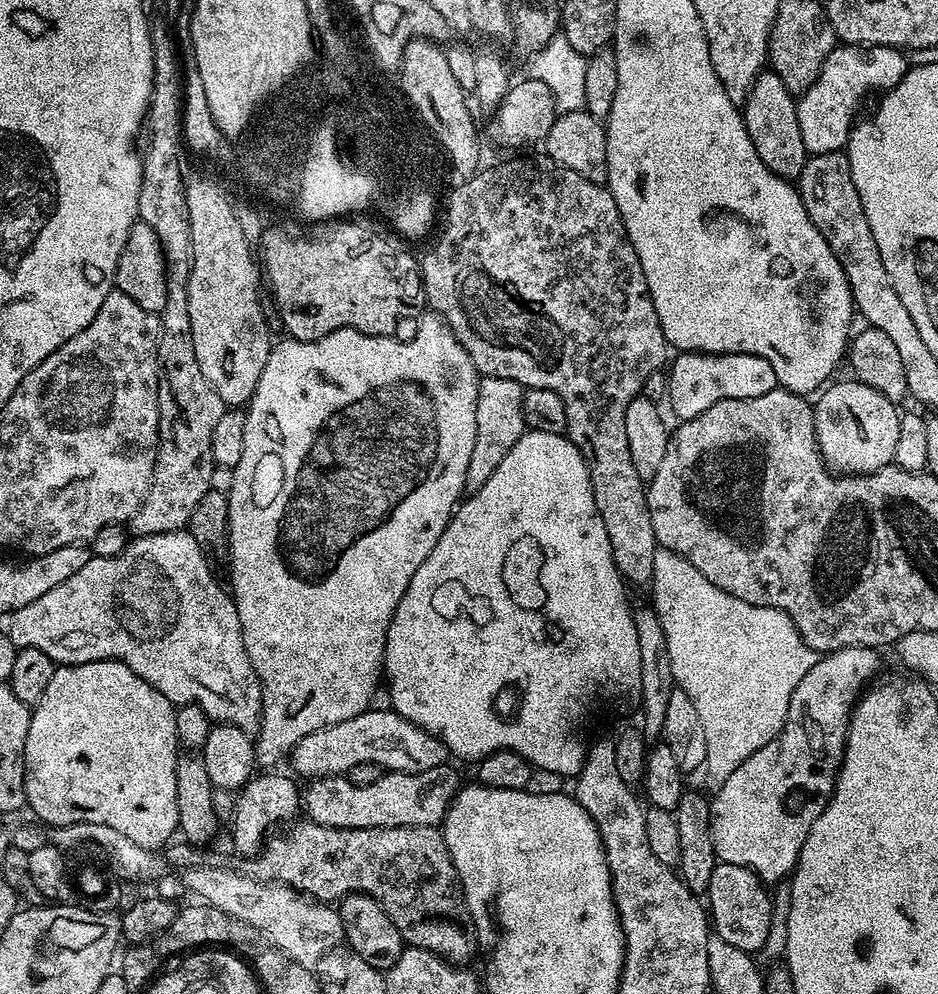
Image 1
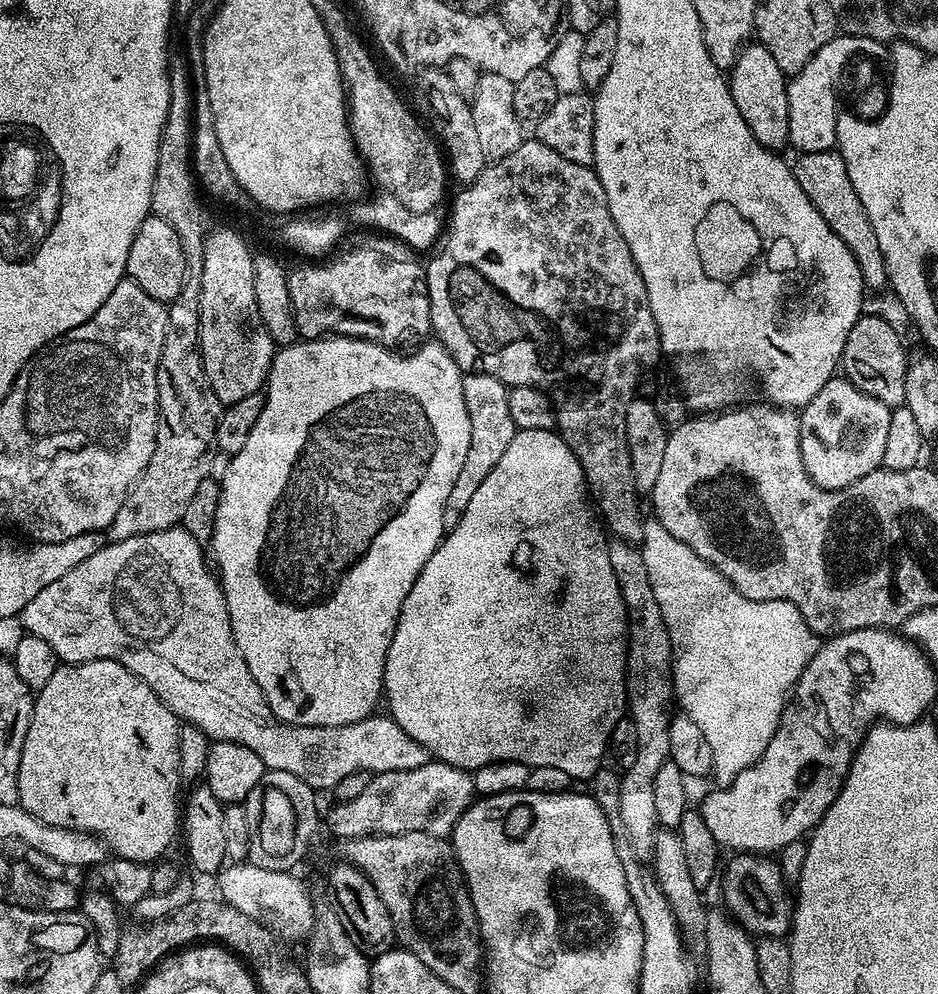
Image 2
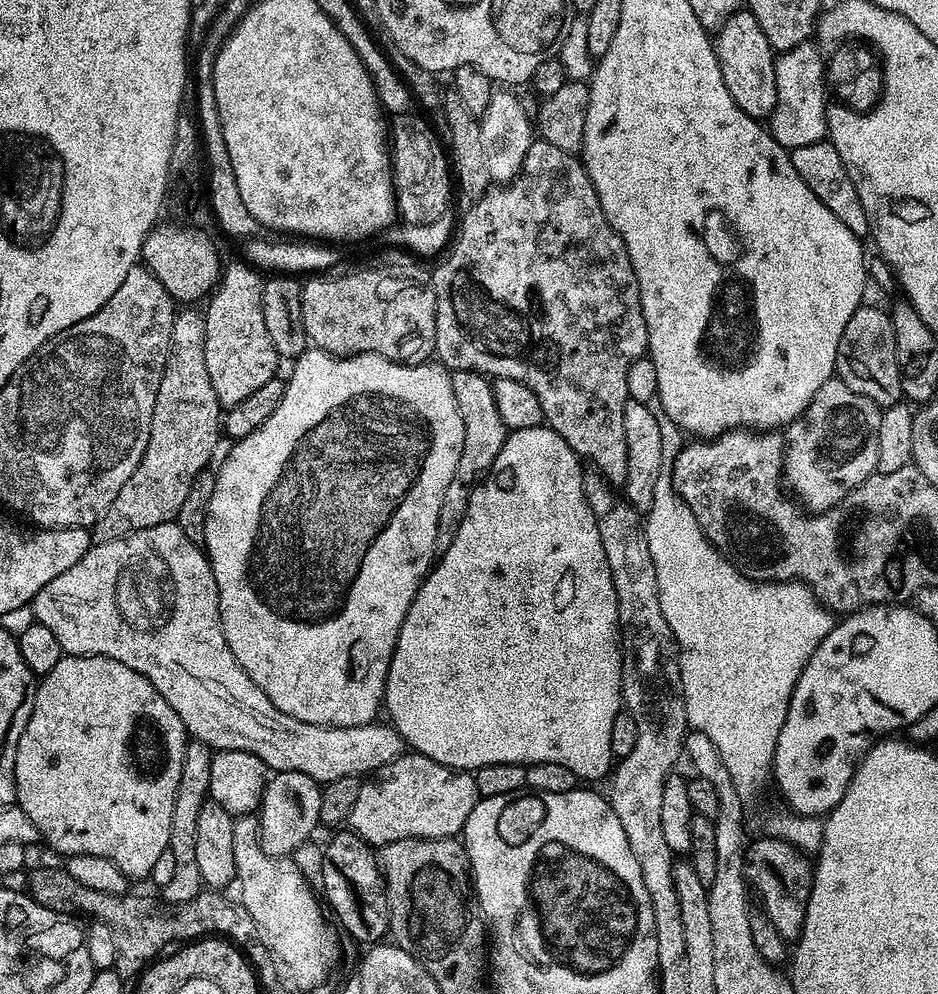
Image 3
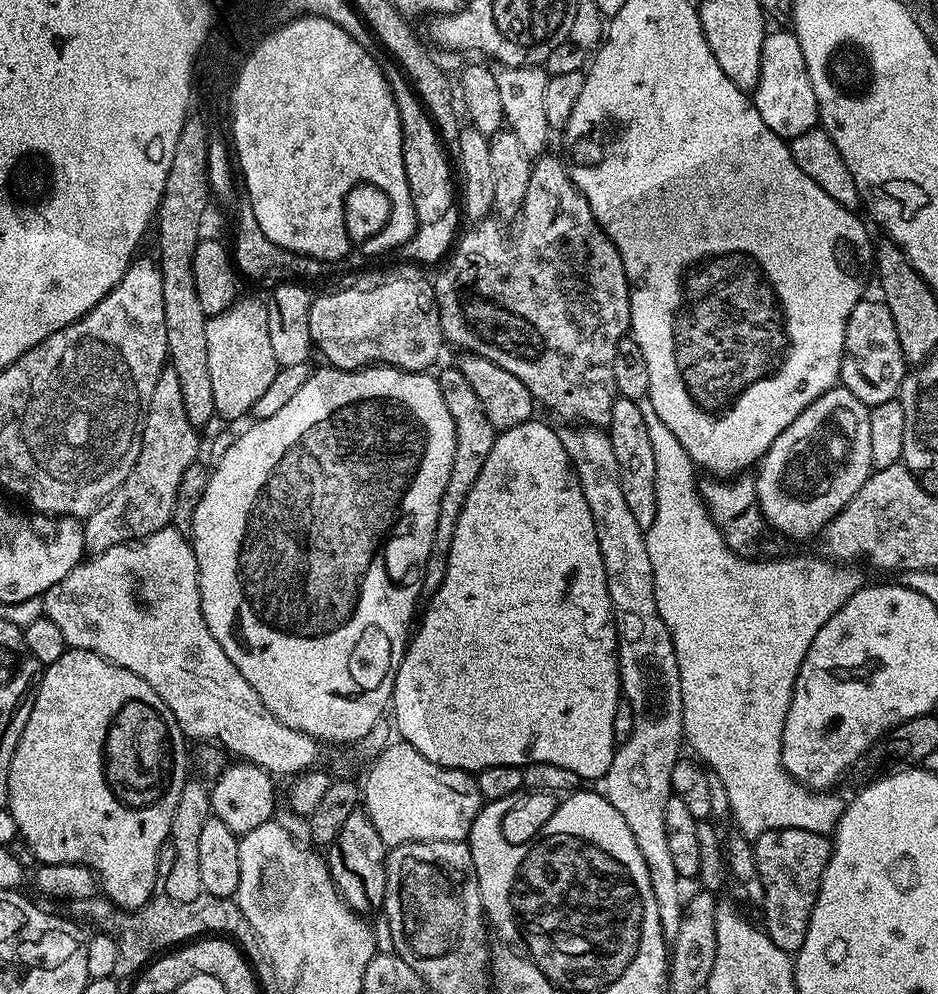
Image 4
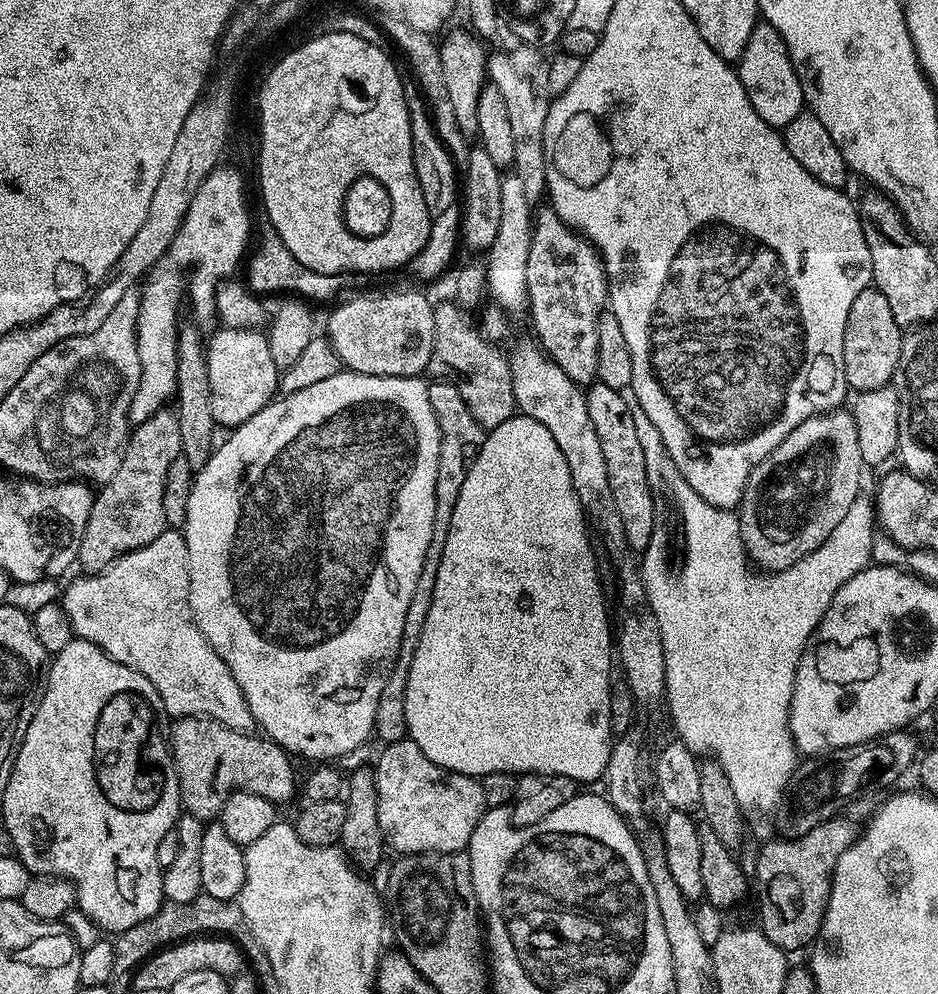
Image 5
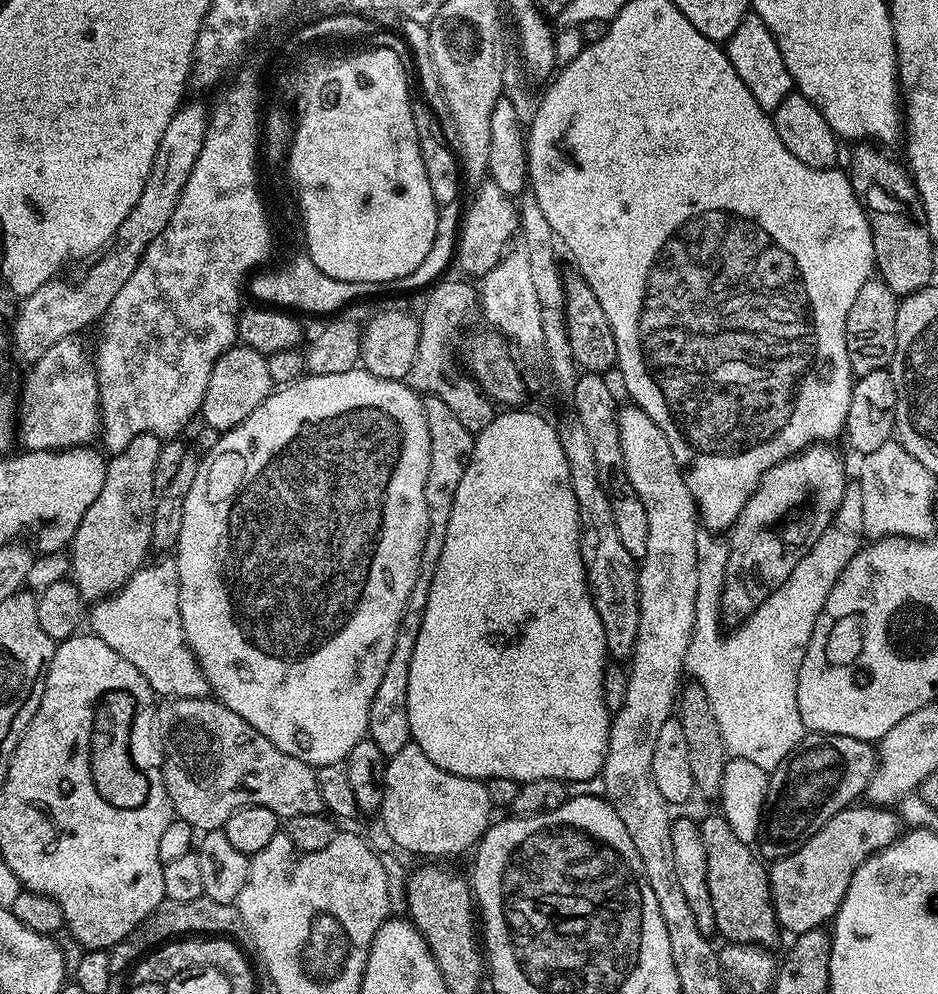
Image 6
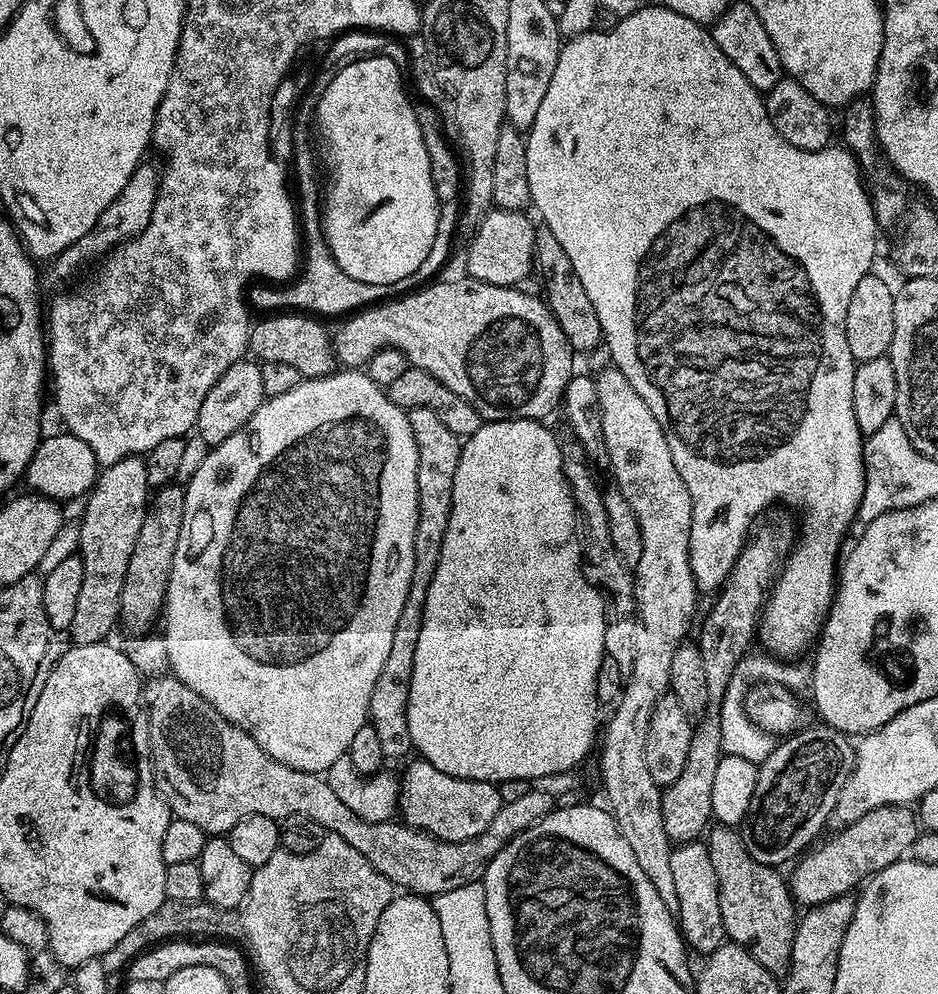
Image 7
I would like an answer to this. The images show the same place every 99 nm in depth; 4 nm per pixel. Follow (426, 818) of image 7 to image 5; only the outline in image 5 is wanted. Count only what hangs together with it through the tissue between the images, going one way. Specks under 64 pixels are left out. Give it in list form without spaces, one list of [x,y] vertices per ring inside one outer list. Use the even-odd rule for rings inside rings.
[[[407,738],[384,744],[384,753],[374,763],[378,790],[378,826],[382,826],[385,845],[396,854],[410,852],[463,852],[474,834],[474,826],[485,814],[482,786],[475,776],[458,774],[430,762],[413,740]]]

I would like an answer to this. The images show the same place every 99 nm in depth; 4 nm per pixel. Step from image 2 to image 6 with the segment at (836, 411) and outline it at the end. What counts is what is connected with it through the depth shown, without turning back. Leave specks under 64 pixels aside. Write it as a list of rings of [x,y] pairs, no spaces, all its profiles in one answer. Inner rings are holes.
[[[817,442],[809,444],[795,456],[780,460],[760,479],[746,506],[742,506],[742,514],[738,514],[726,536],[728,557],[724,588],[720,591],[720,614],[727,623],[729,620],[729,625],[735,626],[747,620],[759,604],[766,602],[766,598],[770,598],[770,594],[778,590],[778,586],[782,586],[790,574],[794,574],[794,566],[798,566],[798,562],[810,554],[814,542],[822,538],[822,530],[830,526],[850,483],[849,477],[844,477],[844,464],[832,447],[831,443]]]

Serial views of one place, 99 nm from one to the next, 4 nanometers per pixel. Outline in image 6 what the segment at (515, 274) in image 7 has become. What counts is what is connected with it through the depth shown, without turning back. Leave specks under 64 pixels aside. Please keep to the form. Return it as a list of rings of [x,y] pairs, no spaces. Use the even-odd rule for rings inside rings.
[[[491,178],[485,179],[484,183],[473,192],[476,193],[472,196],[472,205],[469,208],[467,206],[462,216],[462,223],[459,225],[458,247],[455,249],[454,256],[458,262],[460,259],[460,268],[465,272],[465,274],[463,273],[465,277],[483,278],[490,270],[494,270],[494,266],[498,266],[504,253],[509,251],[510,245],[513,243],[513,241],[511,242],[512,236],[514,240],[520,226],[520,214],[513,197],[502,194],[502,190],[498,190],[498,186]]]

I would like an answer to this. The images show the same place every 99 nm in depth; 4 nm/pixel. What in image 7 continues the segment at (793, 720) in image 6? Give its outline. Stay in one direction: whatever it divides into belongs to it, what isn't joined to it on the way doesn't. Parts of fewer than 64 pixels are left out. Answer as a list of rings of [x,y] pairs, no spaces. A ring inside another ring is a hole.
[[[749,654],[741,659],[736,667],[736,673],[732,675],[732,683],[728,686],[728,692],[724,699],[719,701],[718,715],[720,717],[720,729],[722,730],[722,746],[724,752],[730,756],[746,758],[749,765],[758,766],[766,757],[775,750],[778,740],[775,735],[764,732],[747,716],[745,708],[746,686],[753,682],[767,682],[770,684],[782,684],[785,688],[796,690],[800,683],[805,683],[806,672],[800,668],[795,668],[795,663],[785,662],[780,658],[773,658],[771,655],[755,656]]]

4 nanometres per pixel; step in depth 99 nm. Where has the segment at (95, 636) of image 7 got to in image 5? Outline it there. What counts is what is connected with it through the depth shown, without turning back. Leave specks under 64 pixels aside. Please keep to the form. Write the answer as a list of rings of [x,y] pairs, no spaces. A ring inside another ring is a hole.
[[[171,407],[161,408],[131,429],[118,471],[95,493],[92,501],[78,557],[79,567],[84,567],[85,573],[102,571],[119,556],[154,542],[169,527],[162,511],[162,494],[166,490],[166,474],[179,456],[178,418]]]

